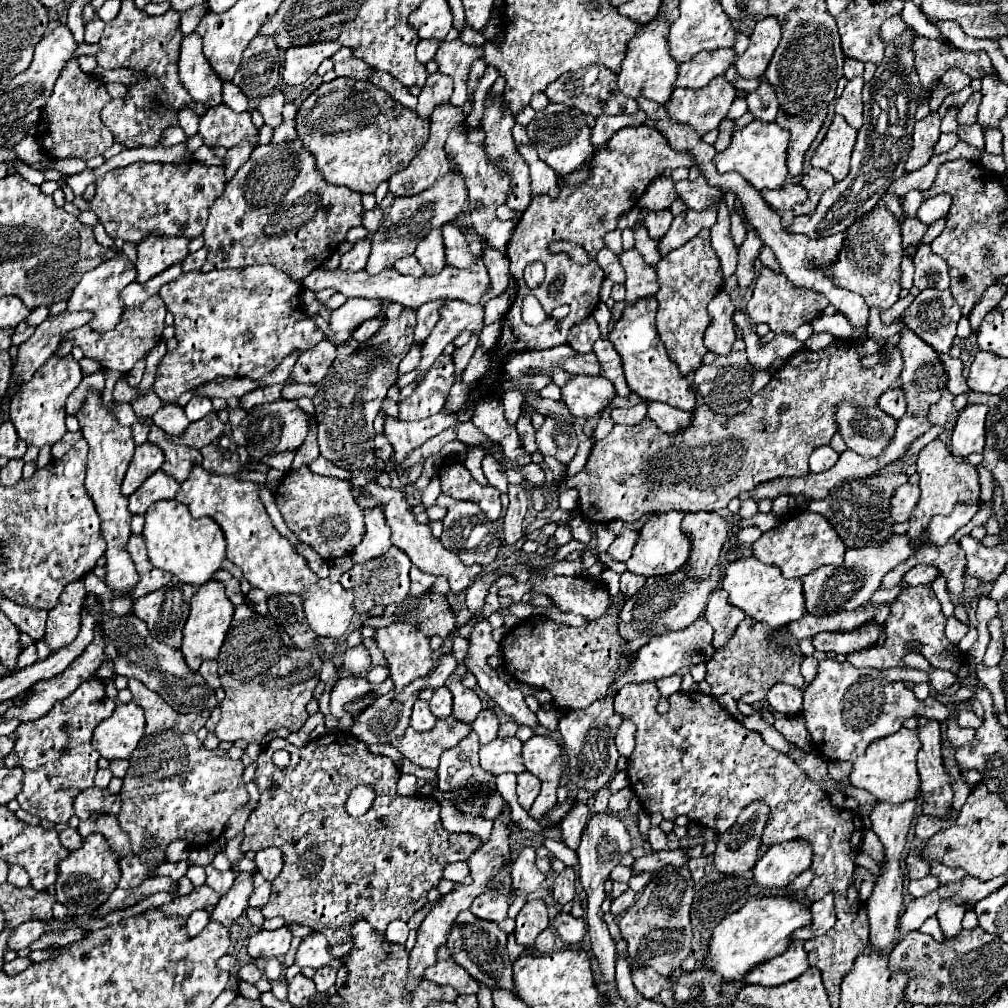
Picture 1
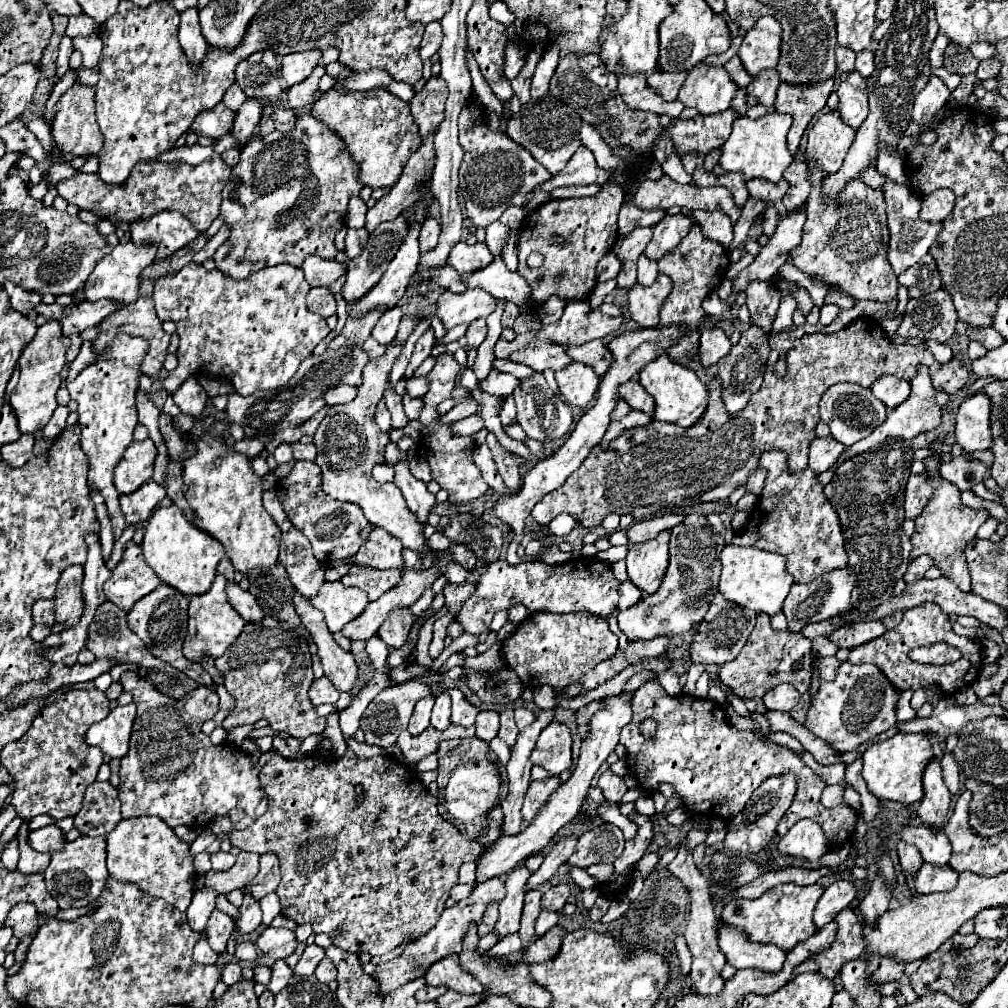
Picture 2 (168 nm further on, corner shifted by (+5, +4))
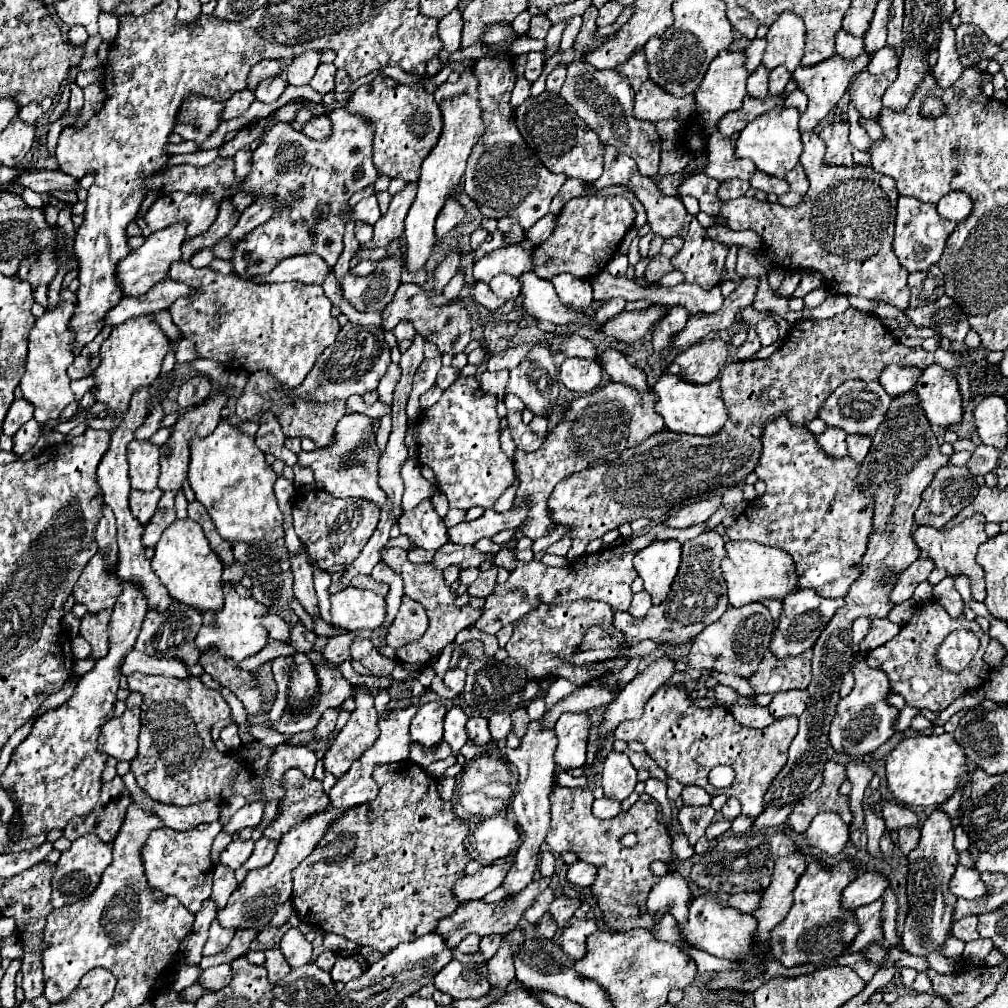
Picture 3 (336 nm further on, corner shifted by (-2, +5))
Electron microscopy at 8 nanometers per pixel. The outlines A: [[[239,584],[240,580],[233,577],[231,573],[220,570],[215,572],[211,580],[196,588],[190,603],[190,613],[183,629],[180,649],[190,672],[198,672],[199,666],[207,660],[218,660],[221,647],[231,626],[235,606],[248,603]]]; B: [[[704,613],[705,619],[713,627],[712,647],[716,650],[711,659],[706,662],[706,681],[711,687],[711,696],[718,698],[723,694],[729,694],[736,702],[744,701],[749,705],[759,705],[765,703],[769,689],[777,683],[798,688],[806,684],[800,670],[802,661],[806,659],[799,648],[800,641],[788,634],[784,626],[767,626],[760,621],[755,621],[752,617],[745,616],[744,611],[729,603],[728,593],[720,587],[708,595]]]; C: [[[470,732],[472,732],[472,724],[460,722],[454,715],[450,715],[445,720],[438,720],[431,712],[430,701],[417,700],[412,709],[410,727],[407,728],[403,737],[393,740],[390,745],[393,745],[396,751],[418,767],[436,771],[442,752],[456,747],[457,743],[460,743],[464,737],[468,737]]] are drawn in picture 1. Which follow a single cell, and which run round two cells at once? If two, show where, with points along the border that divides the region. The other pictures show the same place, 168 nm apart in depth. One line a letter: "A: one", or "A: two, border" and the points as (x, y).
A: two, border (212, 578), (219, 580), (223, 584), (226, 596), (234, 606)
B: two, border (745, 616), (725, 645), (716, 650)
C: two, border (437, 719), (429, 730), (419, 731), (410, 727)

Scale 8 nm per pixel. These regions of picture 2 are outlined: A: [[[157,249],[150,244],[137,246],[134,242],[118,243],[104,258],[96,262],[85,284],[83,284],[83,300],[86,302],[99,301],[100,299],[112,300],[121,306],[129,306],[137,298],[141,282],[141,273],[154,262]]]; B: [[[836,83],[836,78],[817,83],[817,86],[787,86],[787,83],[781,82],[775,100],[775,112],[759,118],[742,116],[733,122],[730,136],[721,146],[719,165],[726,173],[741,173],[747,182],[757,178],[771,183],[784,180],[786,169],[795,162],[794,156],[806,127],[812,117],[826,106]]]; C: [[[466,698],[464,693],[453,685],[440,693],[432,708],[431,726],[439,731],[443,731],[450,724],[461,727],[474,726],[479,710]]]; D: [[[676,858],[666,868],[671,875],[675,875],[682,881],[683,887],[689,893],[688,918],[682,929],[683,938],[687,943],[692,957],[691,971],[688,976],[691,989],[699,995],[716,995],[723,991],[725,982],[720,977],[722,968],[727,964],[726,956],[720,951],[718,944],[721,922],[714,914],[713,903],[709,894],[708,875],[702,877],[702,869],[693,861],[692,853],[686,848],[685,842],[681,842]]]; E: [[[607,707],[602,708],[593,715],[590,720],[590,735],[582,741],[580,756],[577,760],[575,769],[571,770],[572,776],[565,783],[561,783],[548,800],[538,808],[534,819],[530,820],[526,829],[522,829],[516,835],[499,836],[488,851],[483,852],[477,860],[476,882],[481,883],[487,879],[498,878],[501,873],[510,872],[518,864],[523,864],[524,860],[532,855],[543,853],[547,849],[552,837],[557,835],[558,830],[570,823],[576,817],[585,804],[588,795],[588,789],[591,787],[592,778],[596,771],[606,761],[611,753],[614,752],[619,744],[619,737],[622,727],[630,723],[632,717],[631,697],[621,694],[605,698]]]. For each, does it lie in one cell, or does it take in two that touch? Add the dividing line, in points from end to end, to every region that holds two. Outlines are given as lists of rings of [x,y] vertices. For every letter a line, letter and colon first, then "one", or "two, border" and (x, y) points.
A: one
B: two, border (775, 112), (787, 113), (791, 118), (791, 124), (786, 133), (786, 147), (793, 156)
C: two, border (445, 691), (450, 697), (449, 721), (451, 723)
D: one
E: one

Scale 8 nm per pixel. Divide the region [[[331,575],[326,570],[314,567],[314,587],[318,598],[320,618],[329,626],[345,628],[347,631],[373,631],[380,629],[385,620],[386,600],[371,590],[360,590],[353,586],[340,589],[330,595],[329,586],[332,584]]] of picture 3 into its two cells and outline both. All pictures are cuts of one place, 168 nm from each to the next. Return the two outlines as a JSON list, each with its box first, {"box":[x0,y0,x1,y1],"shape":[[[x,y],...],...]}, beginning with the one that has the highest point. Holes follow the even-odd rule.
[{"box":[314,567,333,626],"shape":[[[314,567],[314,587],[318,598],[320,618],[322,618],[329,626],[333,626],[331,616],[331,601],[329,586],[332,584],[331,575],[326,570]]]},{"box":[330,586,385,631],"shape":[[[349,586],[330,595],[330,601],[335,628],[345,628],[347,631],[373,631],[380,629],[385,620],[385,597],[371,590]]]}]

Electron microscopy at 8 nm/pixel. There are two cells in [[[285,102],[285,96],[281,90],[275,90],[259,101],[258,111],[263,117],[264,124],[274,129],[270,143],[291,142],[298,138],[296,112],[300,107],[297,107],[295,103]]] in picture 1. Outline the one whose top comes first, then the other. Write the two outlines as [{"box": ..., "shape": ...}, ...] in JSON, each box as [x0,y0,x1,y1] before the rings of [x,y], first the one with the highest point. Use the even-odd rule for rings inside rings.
[{"box":[258,90,285,128],"shape":[[[275,90],[275,92],[271,92],[271,95],[261,98],[258,104],[258,111],[263,117],[265,125],[274,128],[283,123],[282,111],[285,102],[285,96],[281,90]]]},{"box":[270,103,300,143],"shape":[[[285,103],[282,111],[283,123],[273,128],[273,139],[270,143],[291,142],[298,138],[298,134],[296,134],[296,112],[299,109],[300,107],[297,107],[295,103]]]}]

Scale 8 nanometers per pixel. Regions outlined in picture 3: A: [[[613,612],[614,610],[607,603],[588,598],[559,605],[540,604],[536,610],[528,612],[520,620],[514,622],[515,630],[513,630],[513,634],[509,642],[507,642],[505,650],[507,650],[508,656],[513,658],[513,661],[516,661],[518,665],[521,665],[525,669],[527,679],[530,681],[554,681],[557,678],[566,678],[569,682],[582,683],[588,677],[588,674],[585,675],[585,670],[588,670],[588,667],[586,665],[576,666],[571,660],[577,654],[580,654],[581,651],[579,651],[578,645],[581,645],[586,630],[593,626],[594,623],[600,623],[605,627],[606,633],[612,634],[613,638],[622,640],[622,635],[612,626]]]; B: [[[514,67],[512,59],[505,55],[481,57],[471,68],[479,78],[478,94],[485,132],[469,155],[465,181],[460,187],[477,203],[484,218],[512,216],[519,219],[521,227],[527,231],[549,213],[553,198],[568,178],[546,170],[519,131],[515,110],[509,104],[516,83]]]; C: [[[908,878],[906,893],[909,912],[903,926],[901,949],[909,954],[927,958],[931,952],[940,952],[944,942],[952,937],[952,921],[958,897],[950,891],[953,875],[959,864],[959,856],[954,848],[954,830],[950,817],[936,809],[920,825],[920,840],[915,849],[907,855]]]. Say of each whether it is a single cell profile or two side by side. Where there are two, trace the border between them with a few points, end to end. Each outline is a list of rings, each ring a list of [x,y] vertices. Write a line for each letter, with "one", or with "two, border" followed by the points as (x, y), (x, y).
A: one
B: one
C: one

